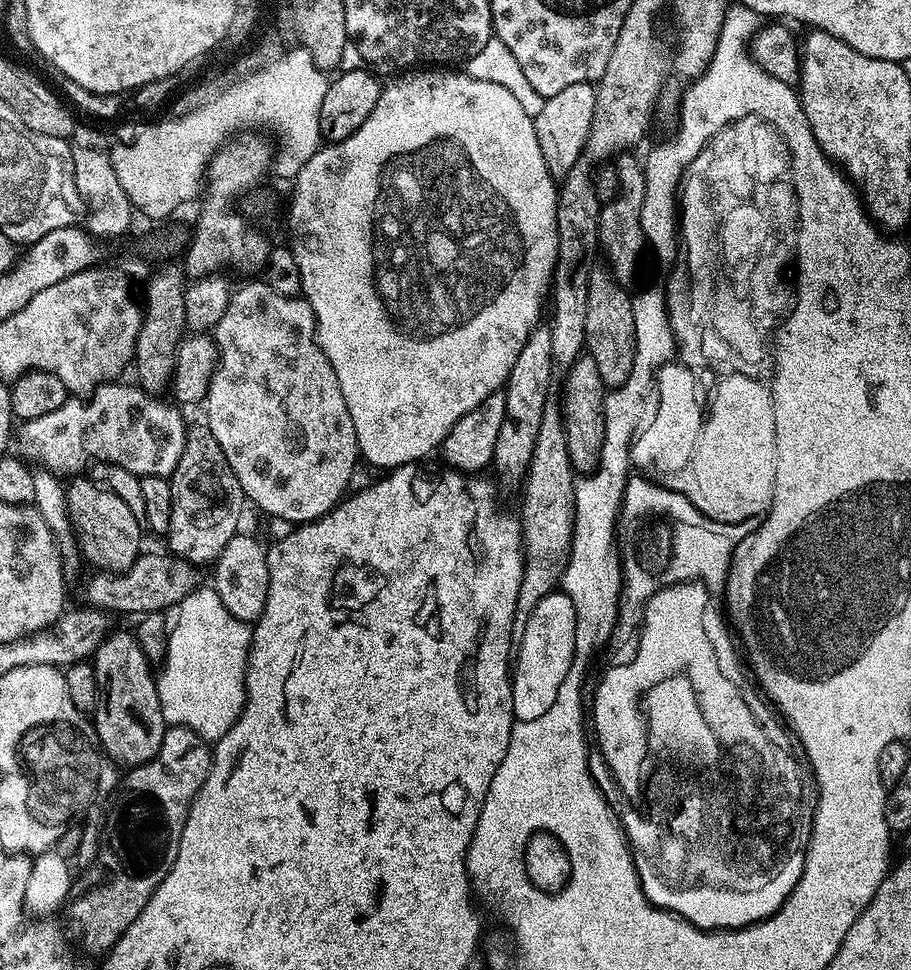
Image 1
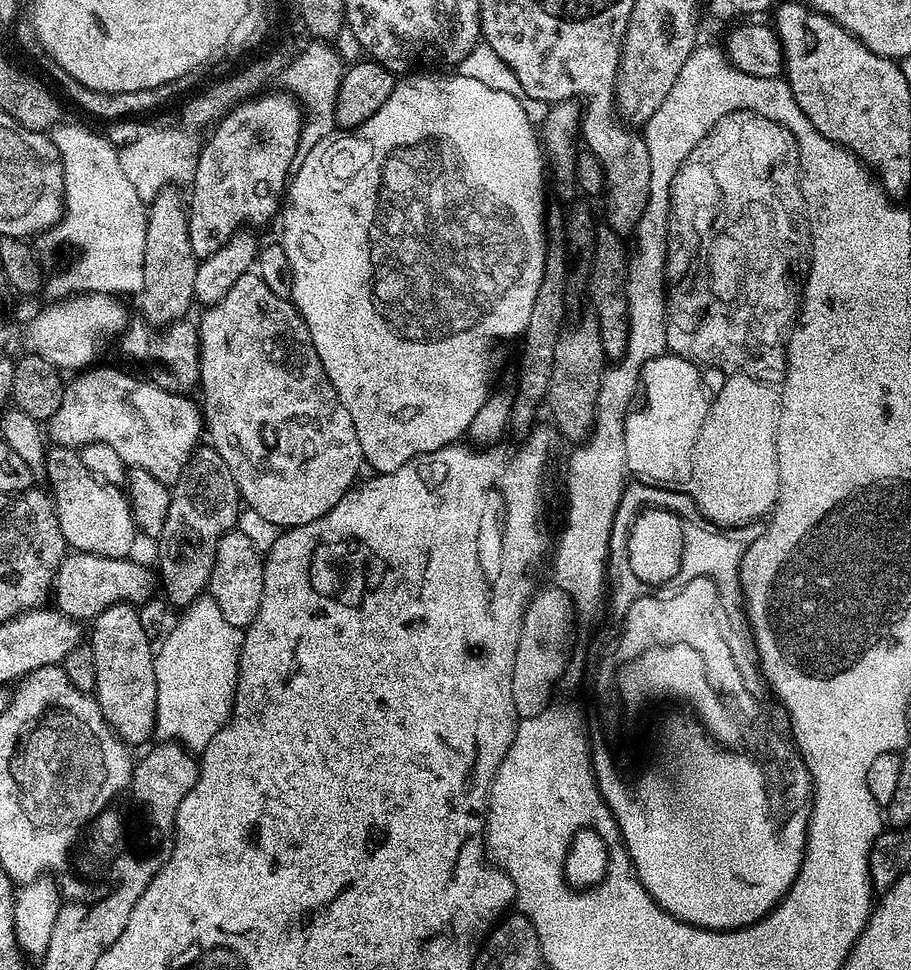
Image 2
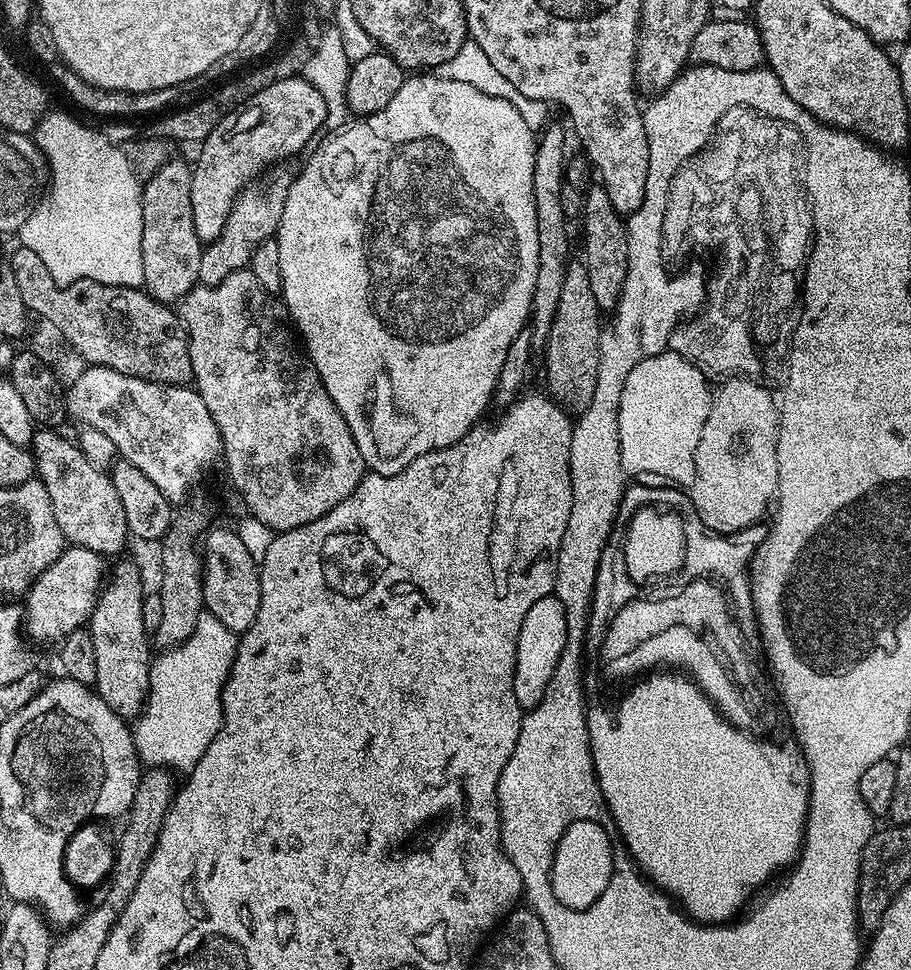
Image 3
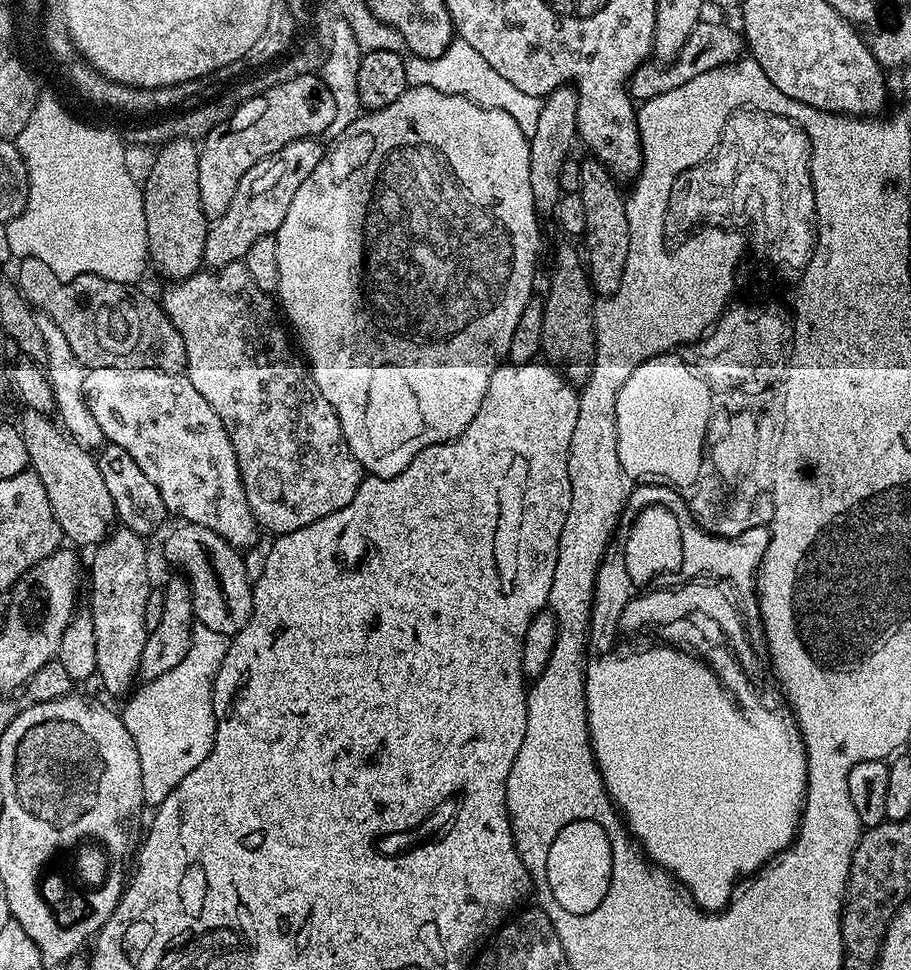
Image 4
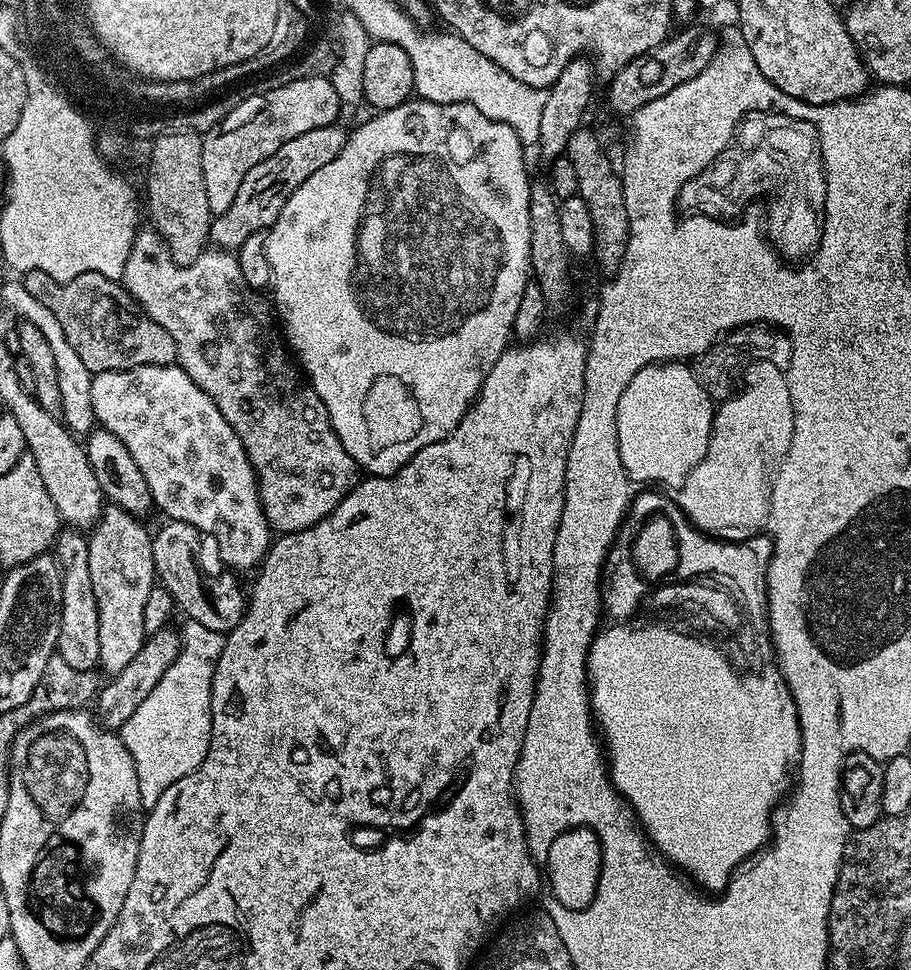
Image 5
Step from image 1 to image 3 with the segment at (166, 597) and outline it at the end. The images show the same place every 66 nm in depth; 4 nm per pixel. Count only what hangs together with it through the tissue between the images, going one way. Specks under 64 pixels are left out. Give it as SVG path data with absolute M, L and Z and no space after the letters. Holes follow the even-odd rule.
M65 547L64 553L50 566L46 566L46 570L42 570L42 574L23 597L23 627L26 629L27 639L55 645L74 630L85 627L92 618L105 576L105 557L99 556L94 550Z

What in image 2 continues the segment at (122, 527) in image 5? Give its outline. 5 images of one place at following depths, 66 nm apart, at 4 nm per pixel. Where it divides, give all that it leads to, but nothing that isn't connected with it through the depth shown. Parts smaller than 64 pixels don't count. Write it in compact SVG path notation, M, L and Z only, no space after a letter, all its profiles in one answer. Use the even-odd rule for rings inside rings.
M115 604L98 614L90 624L90 643L94 650L96 671L95 697L106 722L129 746L147 745L156 731L154 644L142 630L139 611L130 604ZM92 628L92 632L91 632ZM92 636L92 637L91 637Z

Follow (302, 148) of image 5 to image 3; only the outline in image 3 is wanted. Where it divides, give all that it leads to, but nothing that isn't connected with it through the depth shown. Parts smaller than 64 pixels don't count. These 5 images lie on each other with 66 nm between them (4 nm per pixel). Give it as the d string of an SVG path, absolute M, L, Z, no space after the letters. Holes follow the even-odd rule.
M281 162L261 172L257 179L245 184L226 218L226 226L222 226L222 234L204 244L202 266L198 269L200 284L217 284L222 282L222 278L230 278L230 274L247 268L254 250L258 250L262 242L275 237L282 222L286 194L290 194L290 186L296 179L297 169L291 168L292 166L291 163Z

